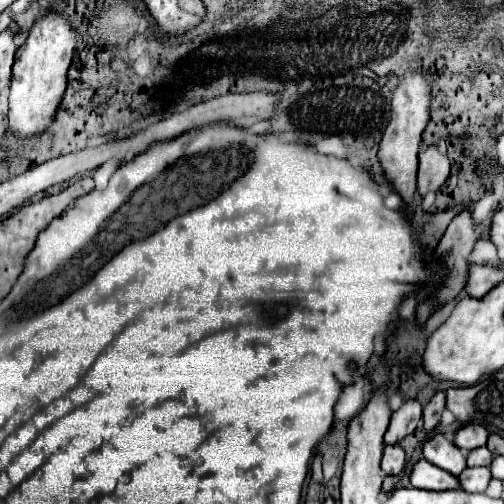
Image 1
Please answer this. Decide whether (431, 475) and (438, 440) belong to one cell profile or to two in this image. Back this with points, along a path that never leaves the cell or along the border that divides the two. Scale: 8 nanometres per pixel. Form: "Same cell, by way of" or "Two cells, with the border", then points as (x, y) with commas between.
Two cells, with the border (423, 458), (458, 478)

